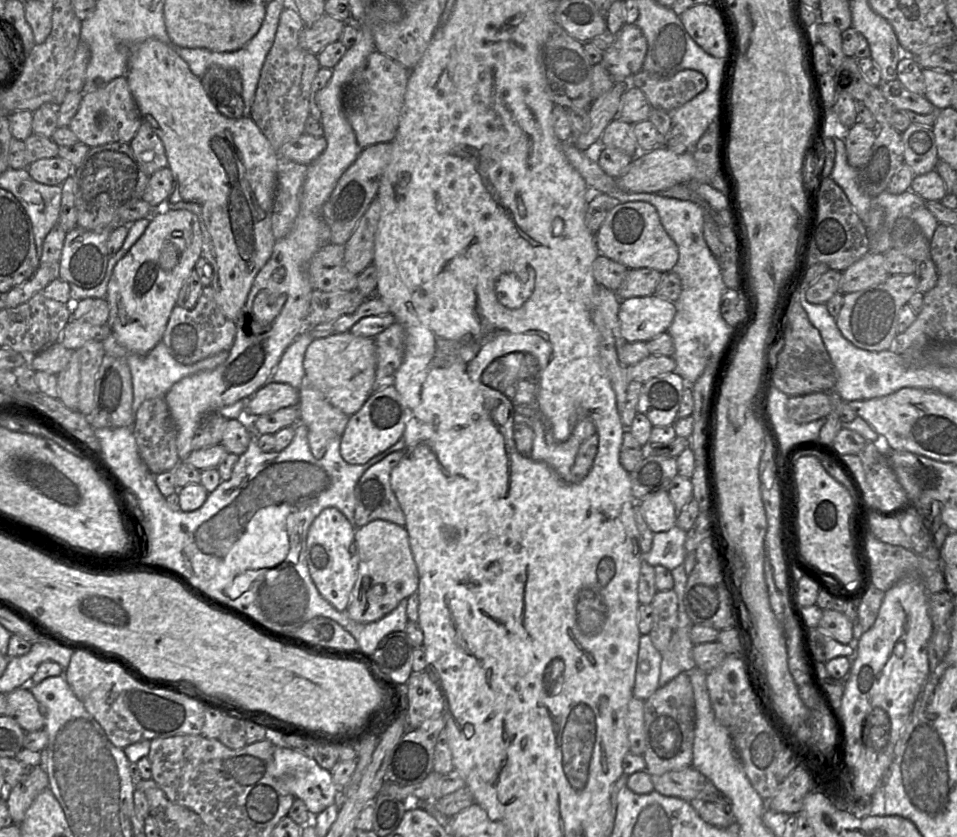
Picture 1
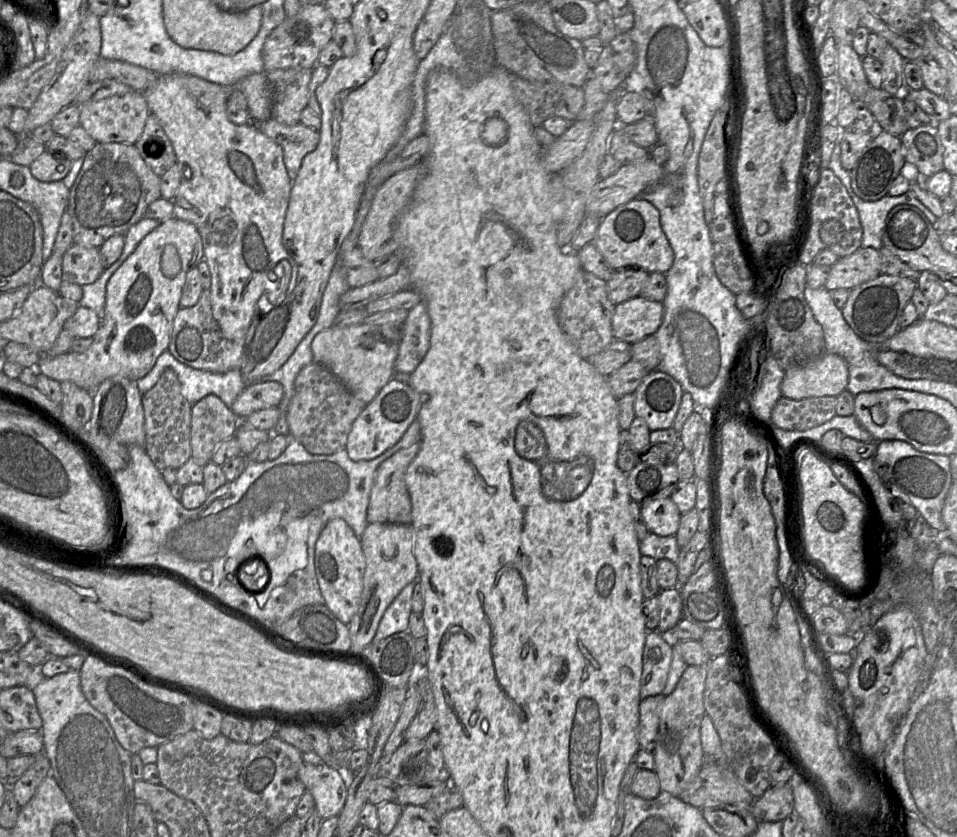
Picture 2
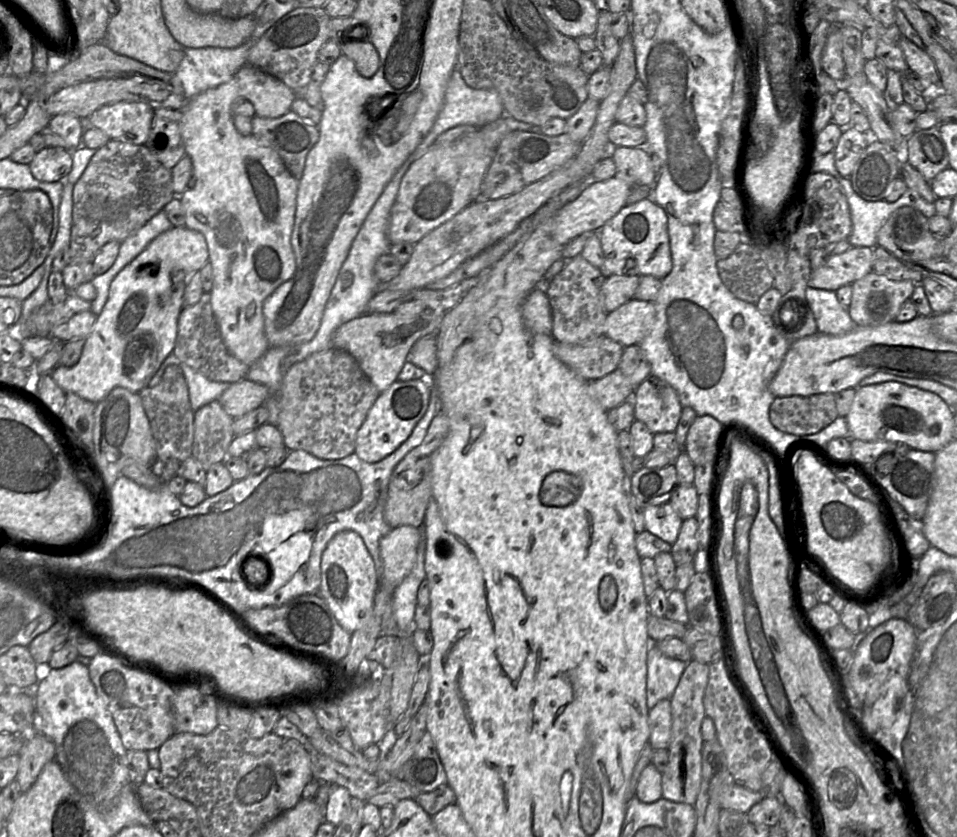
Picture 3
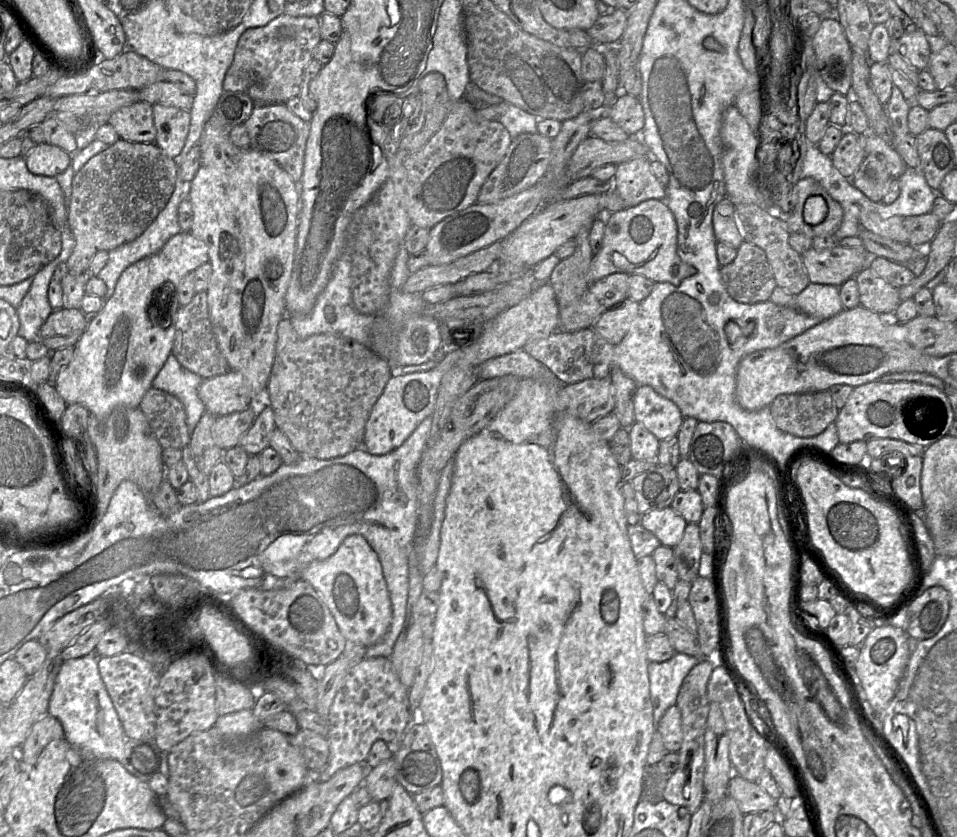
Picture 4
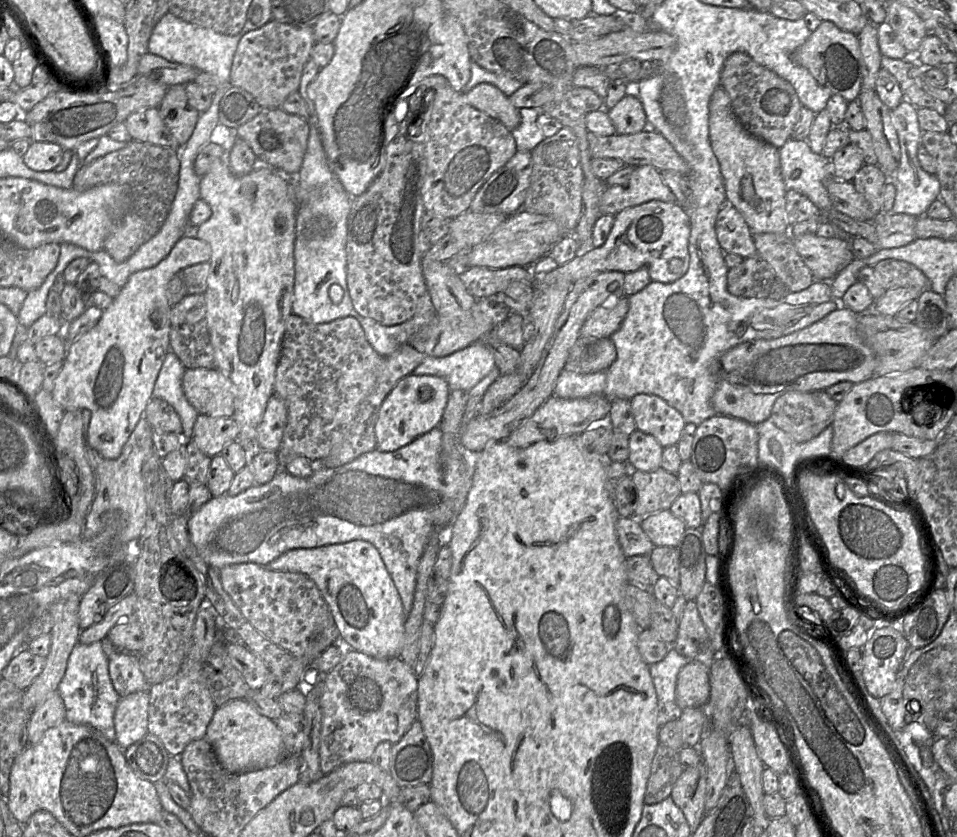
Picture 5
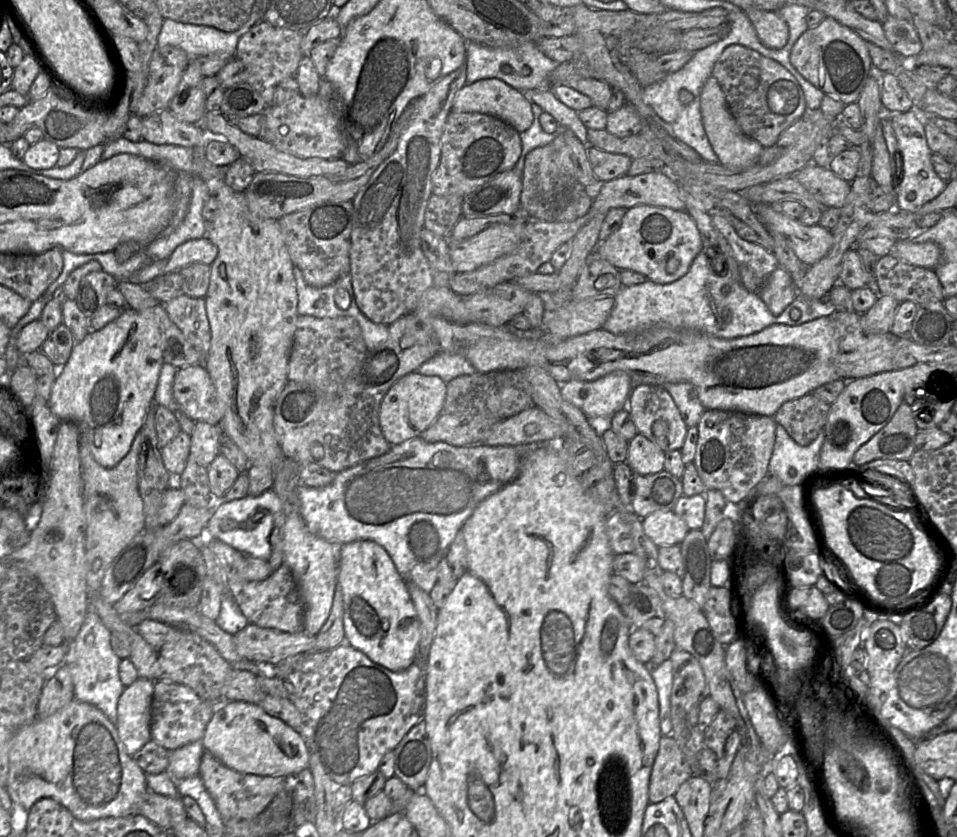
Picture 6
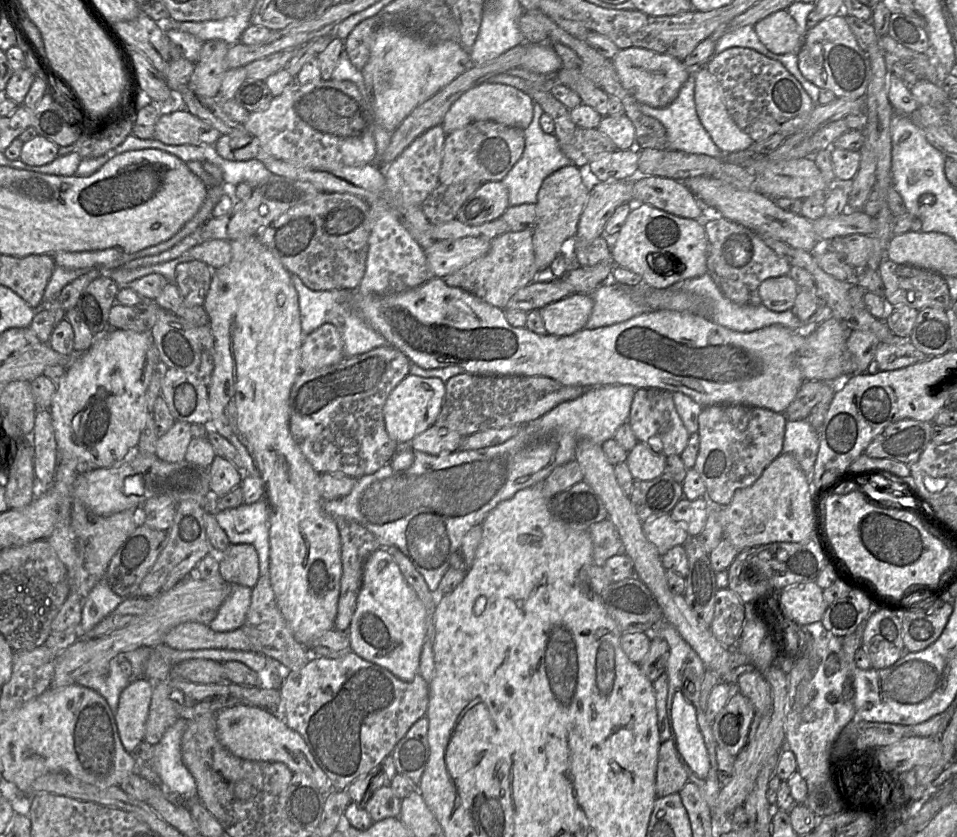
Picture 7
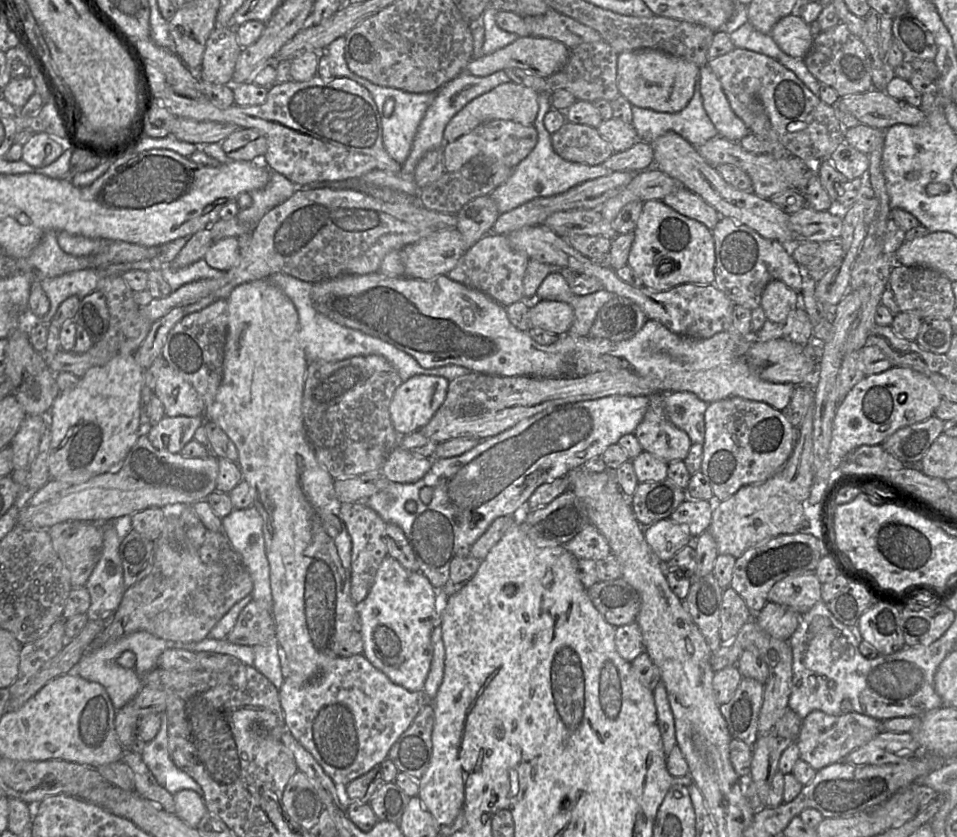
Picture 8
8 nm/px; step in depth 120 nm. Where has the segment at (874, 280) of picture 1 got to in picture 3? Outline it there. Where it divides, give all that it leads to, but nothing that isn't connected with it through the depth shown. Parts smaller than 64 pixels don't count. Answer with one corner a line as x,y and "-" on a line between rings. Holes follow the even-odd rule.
858,246
851,247
842,254
828,256
823,266
811,272
808,286
828,291
837,291
844,285
853,284
873,271
873,252
874,248

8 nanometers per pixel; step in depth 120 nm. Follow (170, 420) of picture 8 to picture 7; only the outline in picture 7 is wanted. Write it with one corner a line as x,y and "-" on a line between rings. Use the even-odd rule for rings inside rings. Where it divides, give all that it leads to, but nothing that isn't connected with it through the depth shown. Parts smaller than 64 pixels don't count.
175,421
174,425
158,438
157,457
169,463
185,460
186,451
193,438
190,429
190,423

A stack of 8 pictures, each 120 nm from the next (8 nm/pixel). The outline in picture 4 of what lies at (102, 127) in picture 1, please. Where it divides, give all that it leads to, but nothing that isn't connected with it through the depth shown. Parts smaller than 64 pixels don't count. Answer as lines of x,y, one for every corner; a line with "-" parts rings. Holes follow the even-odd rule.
139,101
123,106
109,118
119,137
129,142
155,143
156,129
151,104

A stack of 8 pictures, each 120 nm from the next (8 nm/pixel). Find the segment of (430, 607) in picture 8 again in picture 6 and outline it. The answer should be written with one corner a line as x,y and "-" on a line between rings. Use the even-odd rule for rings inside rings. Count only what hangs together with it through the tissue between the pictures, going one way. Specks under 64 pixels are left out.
371,540
339,546
337,583
342,589
345,642
365,653
373,662
402,671
417,660
420,620
407,582
399,574
388,552

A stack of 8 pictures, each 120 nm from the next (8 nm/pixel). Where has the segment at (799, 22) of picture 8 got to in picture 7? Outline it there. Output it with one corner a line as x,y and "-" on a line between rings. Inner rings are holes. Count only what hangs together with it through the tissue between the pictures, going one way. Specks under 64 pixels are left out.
787,9
776,11
759,20
754,29
765,47
775,54
791,53
802,41
797,23

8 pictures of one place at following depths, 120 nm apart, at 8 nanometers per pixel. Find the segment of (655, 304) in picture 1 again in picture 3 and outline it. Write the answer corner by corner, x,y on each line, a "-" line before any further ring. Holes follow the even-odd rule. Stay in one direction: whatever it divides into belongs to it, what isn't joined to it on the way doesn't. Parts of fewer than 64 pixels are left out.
631,299
607,315
604,335
623,347
639,344
652,330
655,318
652,302

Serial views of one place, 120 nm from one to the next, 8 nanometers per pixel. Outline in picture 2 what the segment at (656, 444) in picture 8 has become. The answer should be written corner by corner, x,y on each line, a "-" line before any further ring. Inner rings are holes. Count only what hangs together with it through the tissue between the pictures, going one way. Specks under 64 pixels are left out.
655,369
644,377
634,392
635,415
647,422
650,431
670,428
680,407
683,393
679,382
662,369

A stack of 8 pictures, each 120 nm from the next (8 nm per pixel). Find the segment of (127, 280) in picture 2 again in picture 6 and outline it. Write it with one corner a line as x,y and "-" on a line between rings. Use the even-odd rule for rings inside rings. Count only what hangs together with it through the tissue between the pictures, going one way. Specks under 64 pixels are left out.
208,238
189,240
179,245
167,259
166,274
193,263
211,265
218,254
217,246
-
125,308
122,310
120,316
114,321
108,323
99,330
90,331
81,342
76,343
71,351
68,361
64,365
56,365
58,367
58,373
51,389
49,406
52,412
61,421
74,422
80,430
80,435
81,433
87,435
87,442
91,453
100,465
106,468
112,468
116,466
129,452
136,434
143,425
147,411
154,402
154,394
163,363
163,335
154,319
149,319
140,312
134,311
130,308

